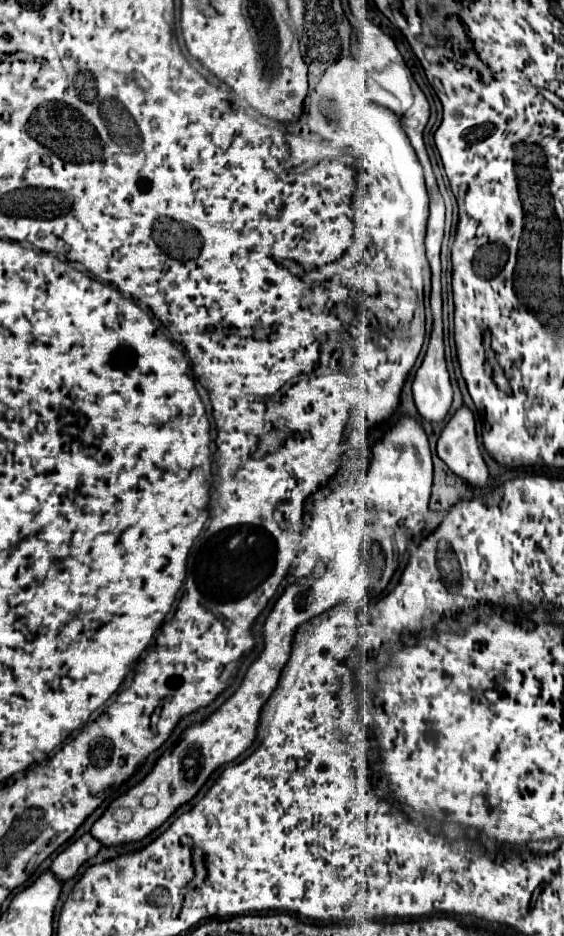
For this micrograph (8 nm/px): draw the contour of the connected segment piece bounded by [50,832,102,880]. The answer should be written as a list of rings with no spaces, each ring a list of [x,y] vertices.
[[[84,832],[76,842],[72,842],[68,848],[64,848],[52,862],[50,870],[56,872],[58,878],[62,880],[68,880],[72,878],[80,866],[90,860],[98,850],[100,850],[100,842],[90,834],[90,832]]]

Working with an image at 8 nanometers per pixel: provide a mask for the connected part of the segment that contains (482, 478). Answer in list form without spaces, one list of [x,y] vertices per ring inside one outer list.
[[[468,406],[458,408],[448,420],[436,450],[446,466],[468,484],[484,486],[488,482],[488,468],[478,446],[474,414]]]

